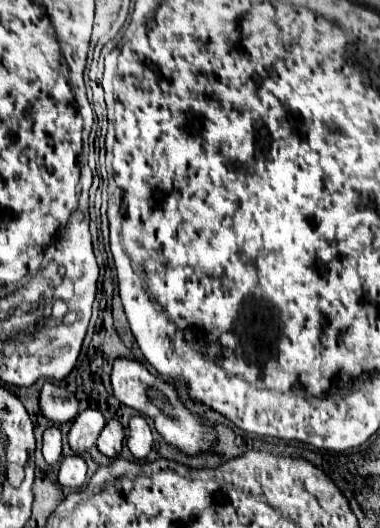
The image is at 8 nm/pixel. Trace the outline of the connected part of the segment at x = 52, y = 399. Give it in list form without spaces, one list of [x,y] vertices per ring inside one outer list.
[[[44,384],[40,392],[40,410],[46,418],[62,424],[74,420],[78,414],[78,398],[60,386]]]

